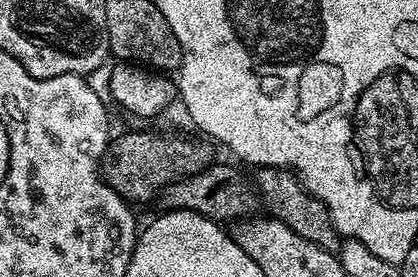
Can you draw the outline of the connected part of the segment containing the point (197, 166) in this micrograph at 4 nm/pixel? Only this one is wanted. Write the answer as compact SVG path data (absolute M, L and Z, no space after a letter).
M124 132L113 139L100 162L100 175L122 199L139 206L161 195L174 182L185 180L213 163L213 145L207 139L167 136L164 132Z

